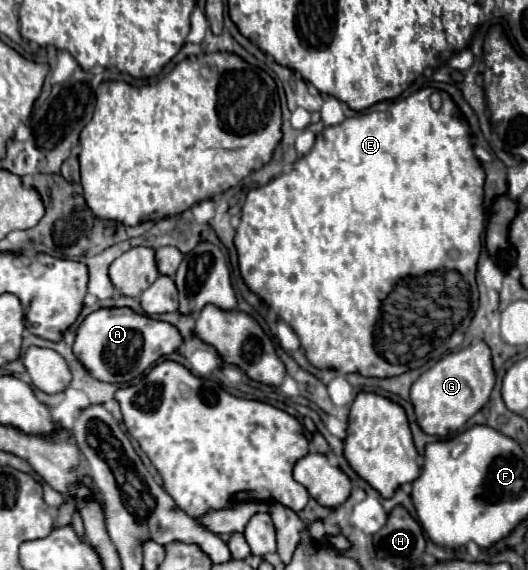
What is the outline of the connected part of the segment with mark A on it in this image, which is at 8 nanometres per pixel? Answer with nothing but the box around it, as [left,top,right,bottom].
[73,308,183,386]

